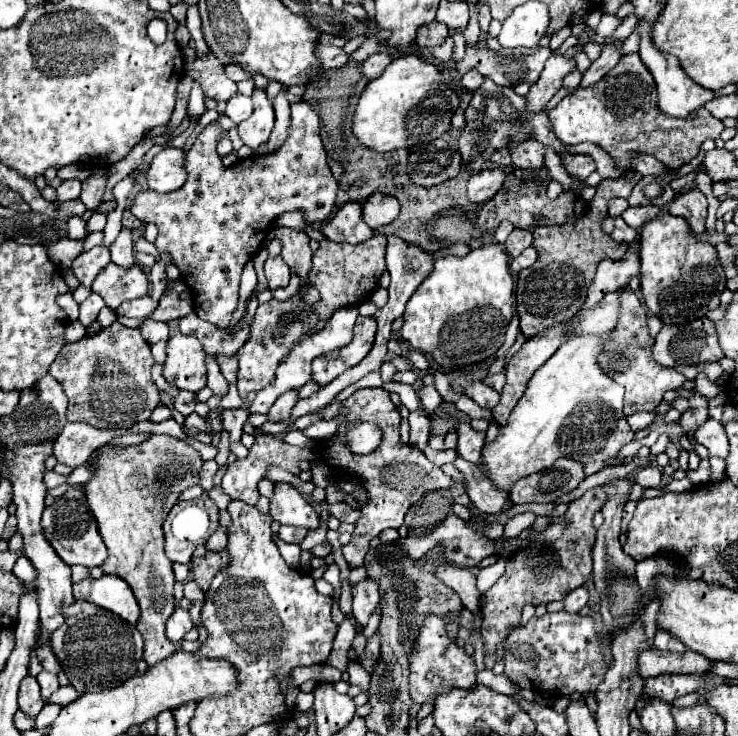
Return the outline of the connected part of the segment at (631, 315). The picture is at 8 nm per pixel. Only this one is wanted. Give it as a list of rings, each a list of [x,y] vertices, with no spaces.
[[[624,288],[620,294],[620,318],[618,318],[618,326],[612,332],[612,342],[608,342],[606,350],[598,356],[598,362],[602,364],[604,372],[618,384],[622,384],[626,388],[624,394],[624,414],[636,414],[636,412],[652,412],[666,390],[674,390],[680,388],[686,378],[682,374],[678,374],[674,368],[664,368],[658,362],[654,362],[652,354],[650,354],[650,346],[654,344],[654,338],[648,332],[646,326],[646,308],[644,302],[630,290]]]

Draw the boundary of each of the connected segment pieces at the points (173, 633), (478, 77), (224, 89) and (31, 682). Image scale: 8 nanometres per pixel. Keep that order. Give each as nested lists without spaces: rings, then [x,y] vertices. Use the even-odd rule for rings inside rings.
[[[176,608],[174,614],[168,618],[166,622],[166,636],[172,640],[172,642],[180,642],[184,638],[184,634],[188,630],[192,630],[194,624],[192,624],[192,618],[190,614],[184,610],[184,608]]]
[[[468,70],[468,72],[462,76],[462,84],[464,84],[464,88],[468,88],[468,90],[476,90],[478,84],[482,84],[482,74],[478,74],[478,70]]]
[[[212,52],[206,56],[198,56],[194,62],[186,64],[186,70],[188,76],[192,76],[206,92],[206,98],[214,98],[220,102],[236,94],[236,82],[232,82],[224,74],[224,64],[218,62],[218,58],[212,56]]]
[[[28,675],[22,680],[22,684],[20,684],[20,694],[18,694],[18,706],[20,706],[20,710],[22,710],[26,716],[30,716],[30,718],[36,718],[38,712],[42,710],[44,702],[42,702],[42,698],[40,698],[40,686],[38,686],[36,678]]]

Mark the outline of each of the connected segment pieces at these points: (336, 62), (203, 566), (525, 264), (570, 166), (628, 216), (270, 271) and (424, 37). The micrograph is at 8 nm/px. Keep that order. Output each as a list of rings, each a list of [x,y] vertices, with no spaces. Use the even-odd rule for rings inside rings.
[[[322,46],[322,48],[318,48],[316,54],[318,54],[320,64],[324,68],[338,68],[338,66],[344,66],[350,60],[348,54],[342,48],[336,48],[336,46]]]
[[[222,550],[222,552],[206,552],[200,560],[192,564],[192,576],[204,592],[208,590],[216,572],[226,566],[226,562],[228,562],[228,556],[226,556],[226,550]]]
[[[530,246],[530,248],[526,248],[520,256],[512,258],[510,270],[512,270],[512,272],[520,272],[520,270],[524,270],[524,268],[530,268],[536,258],[538,258],[538,254],[536,254],[536,250]]]
[[[562,154],[562,162],[568,174],[578,176],[580,180],[586,180],[596,170],[596,164],[588,154]]]
[[[648,204],[648,206],[638,206],[638,208],[628,208],[628,210],[624,210],[624,212],[622,212],[622,218],[624,218],[624,222],[626,222],[628,226],[640,230],[646,222],[650,222],[652,218],[656,218],[658,212],[660,212],[658,206]]]
[[[268,256],[268,260],[264,262],[264,274],[268,278],[270,290],[286,286],[290,282],[290,268],[286,266],[286,262],[282,262],[282,256]]]
[[[430,22],[428,26],[420,26],[418,28],[418,36],[416,36],[416,46],[418,48],[430,48],[430,46],[440,46],[448,36],[448,26],[440,24],[440,22]]]

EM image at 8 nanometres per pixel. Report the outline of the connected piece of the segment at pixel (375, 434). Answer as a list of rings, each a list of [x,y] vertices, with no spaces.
[[[362,422],[350,428],[346,432],[346,438],[348,438],[348,448],[354,454],[370,454],[380,446],[382,430],[374,422]]]

